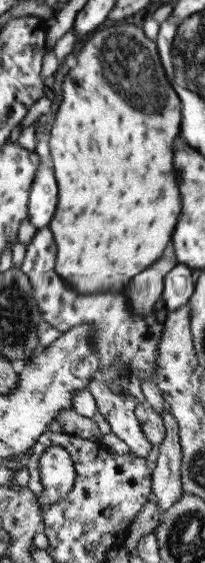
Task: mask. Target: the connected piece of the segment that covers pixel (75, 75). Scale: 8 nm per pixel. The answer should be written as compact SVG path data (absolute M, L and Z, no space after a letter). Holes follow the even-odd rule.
M127 20L111 21L83 41L76 66L62 69L59 75L61 103L47 140L59 192L48 230L56 244L54 271L79 295L123 292L132 276L161 256L179 216L179 192L171 166L171 144L179 134L179 100L165 80L153 42ZM119 78L123 84L129 80L137 90L121 92L115 84Z

